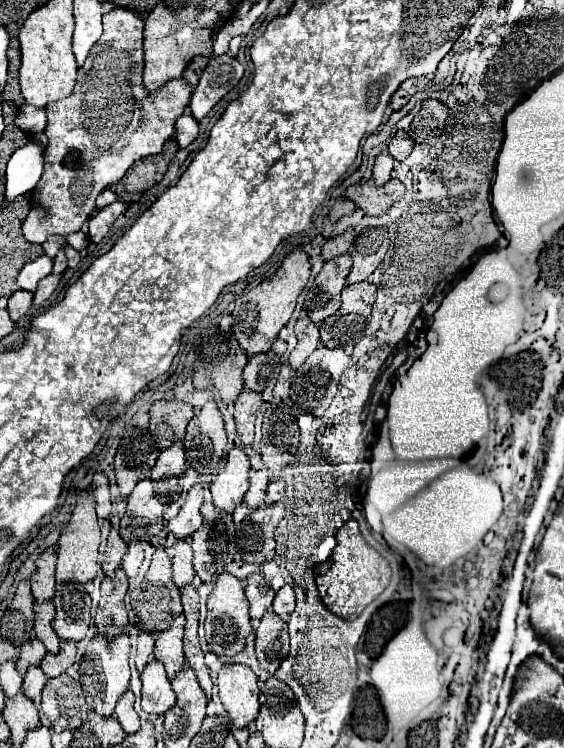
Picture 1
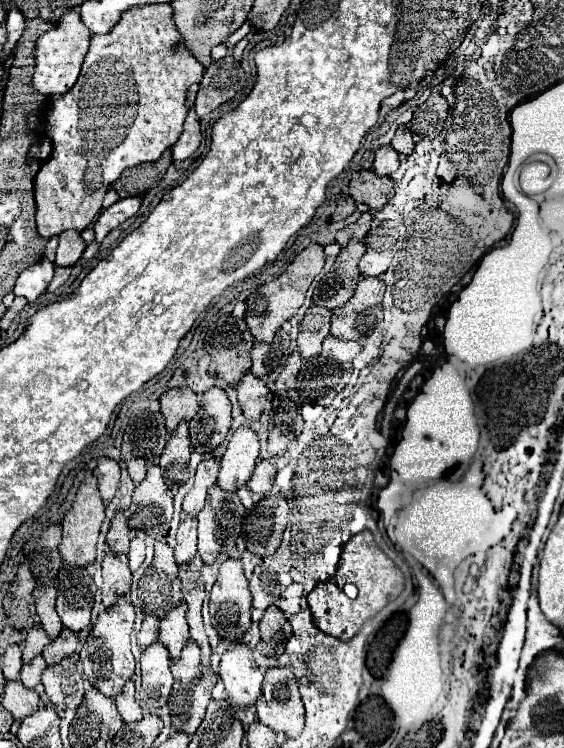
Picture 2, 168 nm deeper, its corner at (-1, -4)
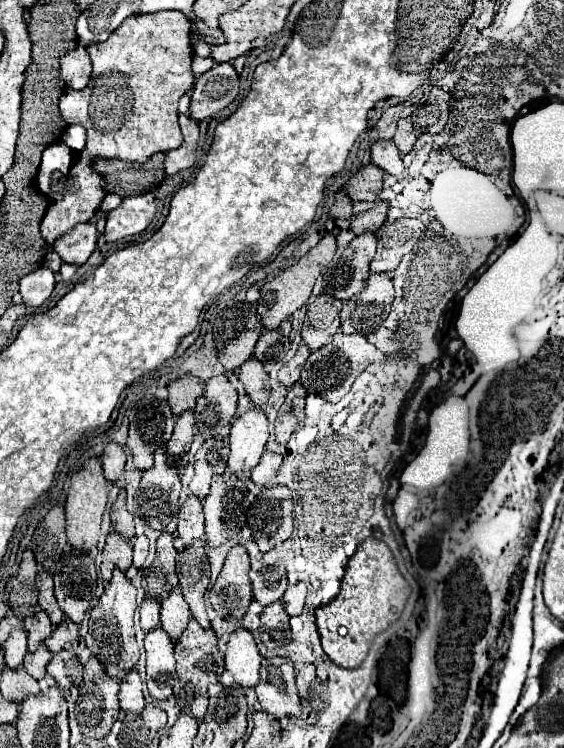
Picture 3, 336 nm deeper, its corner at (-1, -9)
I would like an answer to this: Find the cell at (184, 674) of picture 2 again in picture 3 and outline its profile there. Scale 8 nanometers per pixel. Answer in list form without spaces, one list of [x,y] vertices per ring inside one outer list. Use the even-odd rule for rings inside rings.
[[[190,617],[184,633],[174,641],[174,657],[176,657],[176,673],[178,679],[174,683],[174,695],[182,713],[194,713],[194,717],[202,719],[208,707],[208,685],[220,681],[224,671],[224,657],[218,651],[218,637],[214,629],[204,629],[198,625],[194,617]]]

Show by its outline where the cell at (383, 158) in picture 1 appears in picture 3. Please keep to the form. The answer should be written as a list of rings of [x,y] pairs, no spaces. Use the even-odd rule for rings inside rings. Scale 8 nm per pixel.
[[[386,139],[376,141],[372,145],[372,163],[378,163],[380,169],[384,169],[386,173],[392,173],[392,175],[400,175],[404,171],[400,151],[394,145],[394,141],[386,141]]]

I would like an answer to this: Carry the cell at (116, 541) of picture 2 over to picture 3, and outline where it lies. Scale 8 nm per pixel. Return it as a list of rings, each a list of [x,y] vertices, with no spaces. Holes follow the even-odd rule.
[[[124,487],[120,489],[110,511],[112,511],[110,513],[112,515],[112,529],[122,533],[124,537],[132,539],[134,537],[134,521],[132,521],[132,515],[128,513],[128,509],[126,509],[126,489]]]

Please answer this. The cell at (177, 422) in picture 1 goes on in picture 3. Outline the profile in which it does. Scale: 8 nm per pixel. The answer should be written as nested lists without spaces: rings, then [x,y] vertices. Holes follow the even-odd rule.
[[[182,375],[176,381],[168,383],[168,391],[170,391],[170,407],[176,415],[184,413],[186,409],[192,409],[196,405],[196,399],[202,395],[202,381],[194,375]]]

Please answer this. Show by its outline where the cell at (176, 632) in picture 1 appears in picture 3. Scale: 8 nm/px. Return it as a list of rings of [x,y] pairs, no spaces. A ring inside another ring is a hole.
[[[178,585],[162,601],[162,629],[166,629],[166,633],[172,639],[178,639],[182,635],[182,631],[186,629],[188,619],[190,619],[190,607],[184,601],[182,589]]]

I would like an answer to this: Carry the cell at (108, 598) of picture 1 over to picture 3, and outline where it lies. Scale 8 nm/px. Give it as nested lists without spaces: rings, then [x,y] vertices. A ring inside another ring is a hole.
[[[116,531],[106,535],[104,561],[102,561],[102,567],[114,567],[114,565],[118,565],[122,571],[126,571],[132,565],[132,541],[128,541]]]

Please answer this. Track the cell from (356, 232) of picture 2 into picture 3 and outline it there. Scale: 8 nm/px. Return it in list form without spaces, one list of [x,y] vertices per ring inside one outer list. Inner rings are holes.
[[[378,201],[372,209],[354,215],[350,229],[352,229],[356,235],[360,235],[360,233],[364,233],[364,231],[376,233],[376,231],[382,227],[382,223],[386,221],[388,209],[390,209],[390,203],[388,203],[388,201]]]

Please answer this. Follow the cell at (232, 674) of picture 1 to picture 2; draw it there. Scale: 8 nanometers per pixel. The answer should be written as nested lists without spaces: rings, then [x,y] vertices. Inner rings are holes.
[[[232,646],[224,652],[218,674],[228,698],[240,708],[250,708],[262,696],[262,672],[246,646]]]

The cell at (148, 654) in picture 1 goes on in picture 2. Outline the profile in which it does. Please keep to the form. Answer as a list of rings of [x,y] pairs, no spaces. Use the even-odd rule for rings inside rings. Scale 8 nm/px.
[[[146,616],[142,622],[142,628],[138,632],[138,646],[144,650],[150,644],[154,644],[156,640],[158,640],[158,618]]]

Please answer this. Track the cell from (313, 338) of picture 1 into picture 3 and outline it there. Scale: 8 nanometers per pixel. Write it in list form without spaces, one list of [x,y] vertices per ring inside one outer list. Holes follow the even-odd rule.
[[[328,293],[316,295],[306,305],[306,321],[302,327],[302,341],[314,351],[328,345],[334,333],[340,329],[340,311],[344,301],[330,297]]]

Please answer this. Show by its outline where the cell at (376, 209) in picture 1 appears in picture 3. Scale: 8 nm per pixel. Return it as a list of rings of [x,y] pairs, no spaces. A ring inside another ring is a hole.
[[[370,163],[346,183],[346,193],[352,201],[376,201],[382,189],[382,175],[384,171],[378,165]]]

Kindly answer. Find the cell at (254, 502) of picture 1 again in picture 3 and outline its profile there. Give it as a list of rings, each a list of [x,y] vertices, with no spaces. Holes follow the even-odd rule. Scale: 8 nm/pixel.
[[[264,451],[260,463],[252,469],[252,481],[256,485],[266,485],[276,475],[276,471],[280,469],[280,465],[282,465],[282,455],[280,453]]]

